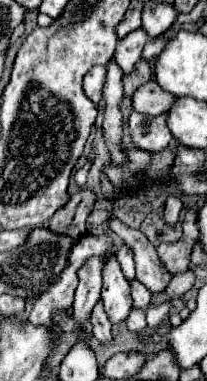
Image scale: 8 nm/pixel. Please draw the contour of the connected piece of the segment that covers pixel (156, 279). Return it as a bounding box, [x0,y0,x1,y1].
[110,218,172,294]

